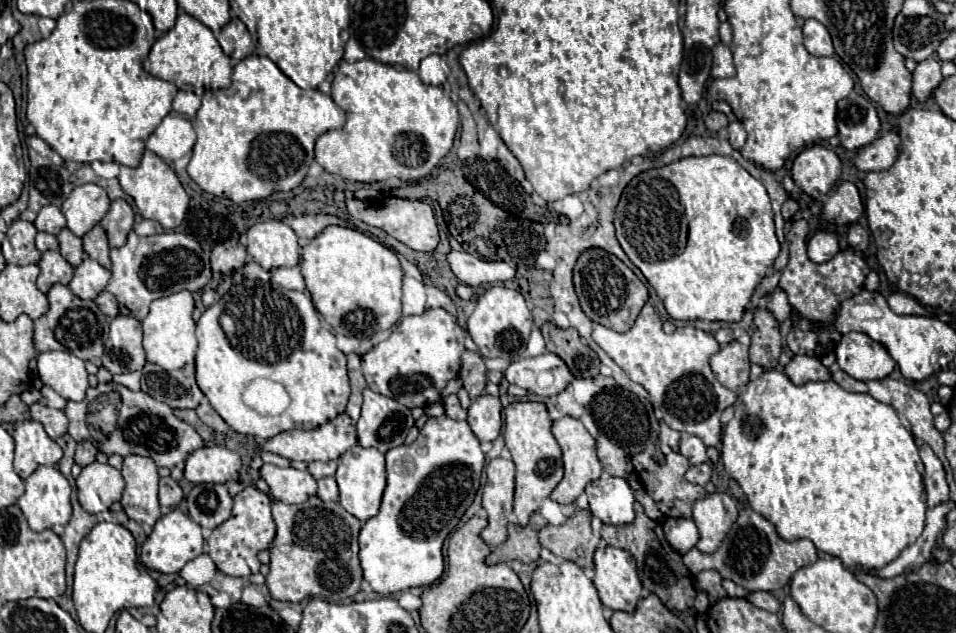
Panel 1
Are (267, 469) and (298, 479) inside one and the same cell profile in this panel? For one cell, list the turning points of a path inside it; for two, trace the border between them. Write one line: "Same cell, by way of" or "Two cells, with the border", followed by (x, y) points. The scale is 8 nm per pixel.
Same cell, by way of (279, 473)

